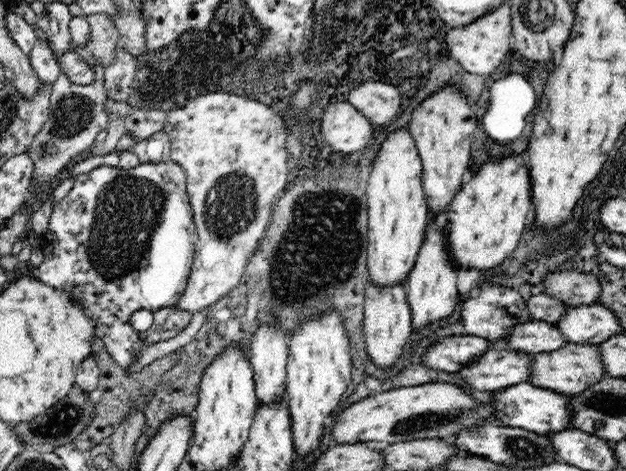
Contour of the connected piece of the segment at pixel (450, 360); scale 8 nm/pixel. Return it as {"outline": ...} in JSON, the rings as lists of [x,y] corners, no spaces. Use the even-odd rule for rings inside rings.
{"outline":[[[477,335],[443,337],[427,351],[423,363],[431,369],[459,373],[464,367],[476,362],[476,359],[485,357],[487,351],[493,348],[493,343]]]}

